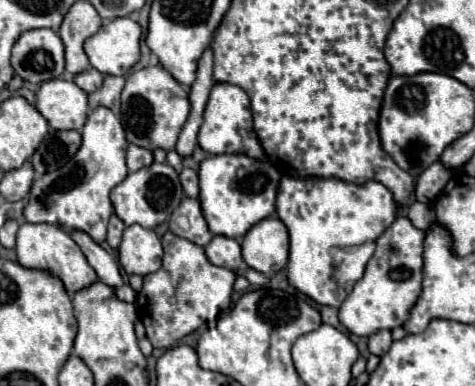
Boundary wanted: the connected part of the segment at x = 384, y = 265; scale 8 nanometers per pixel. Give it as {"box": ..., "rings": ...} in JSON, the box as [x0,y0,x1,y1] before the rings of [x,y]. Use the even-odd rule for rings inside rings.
{"box":[339,216,425,336],"rings":[[[397,216],[395,222],[377,238],[377,248],[367,262],[363,278],[339,308],[339,320],[351,334],[371,336],[379,330],[393,330],[405,324],[413,302],[421,296],[423,240],[425,232],[417,230],[405,216]]]}

